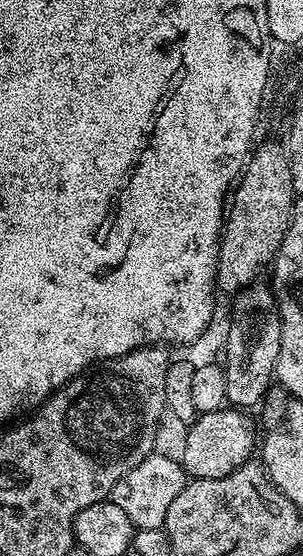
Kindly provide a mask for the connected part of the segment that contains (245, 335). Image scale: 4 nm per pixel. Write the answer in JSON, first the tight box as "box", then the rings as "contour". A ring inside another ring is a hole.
{"box":[223,286,281,409],"contour":[[[268,286],[245,288],[234,300],[233,324],[225,339],[223,370],[227,381],[226,404],[237,409],[256,408],[269,394],[275,383],[279,345],[281,344],[281,317],[277,314],[277,300]]]}

